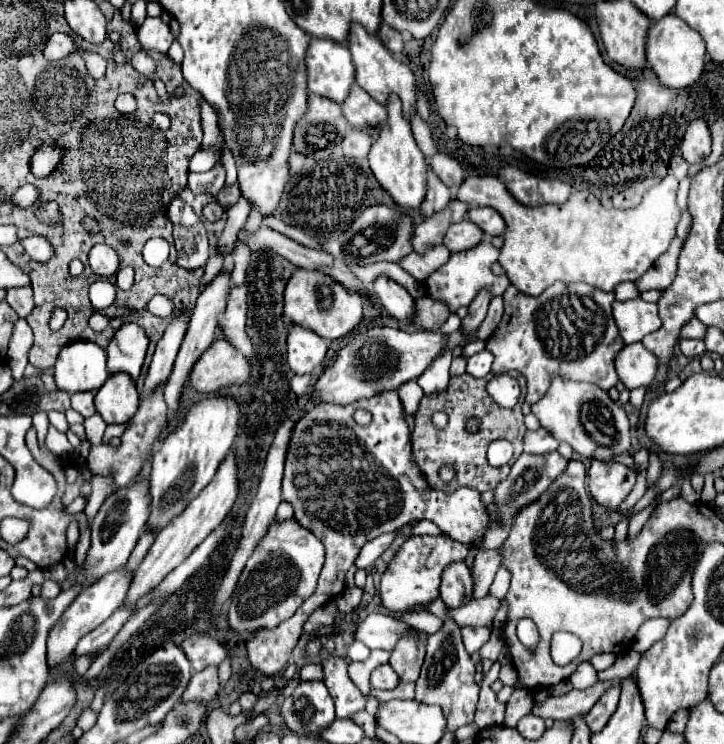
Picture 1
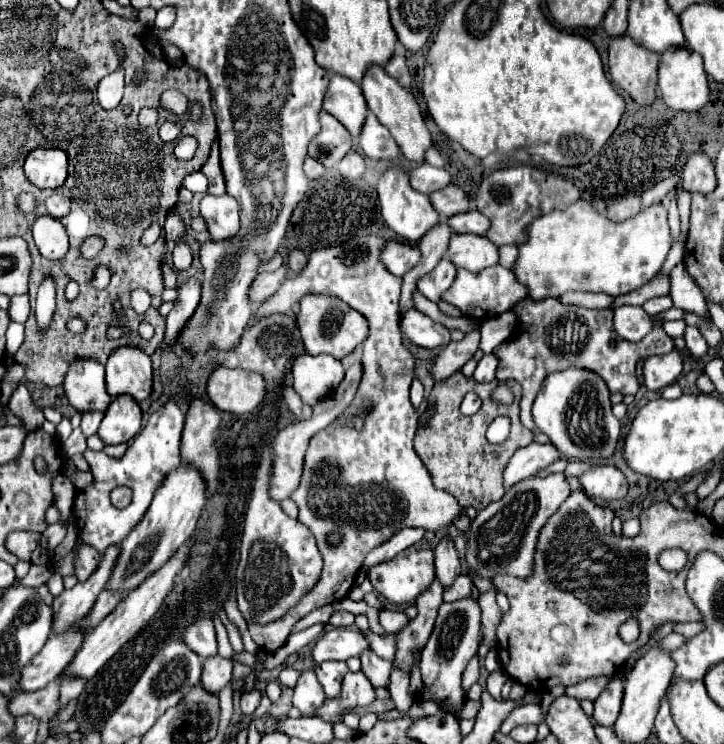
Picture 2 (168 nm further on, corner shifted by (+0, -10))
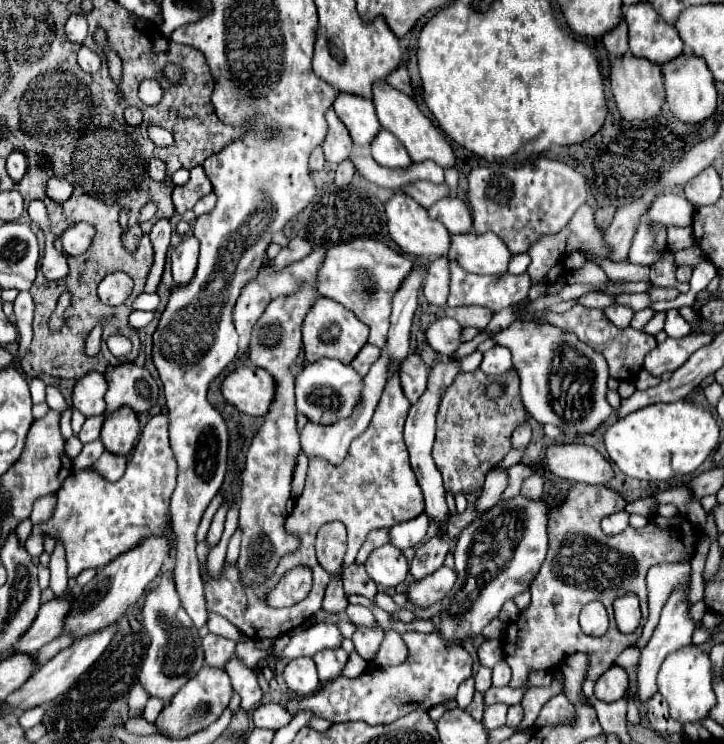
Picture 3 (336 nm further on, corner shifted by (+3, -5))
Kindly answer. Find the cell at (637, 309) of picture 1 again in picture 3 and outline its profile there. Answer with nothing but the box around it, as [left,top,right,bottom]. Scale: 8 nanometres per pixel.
[603,305,633,329]

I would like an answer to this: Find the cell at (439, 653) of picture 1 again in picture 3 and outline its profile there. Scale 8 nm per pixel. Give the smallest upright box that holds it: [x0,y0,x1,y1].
[441,495,547,643]

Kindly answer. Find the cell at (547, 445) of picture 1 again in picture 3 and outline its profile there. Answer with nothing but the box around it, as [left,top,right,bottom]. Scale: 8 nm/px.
[475,467,507,515]

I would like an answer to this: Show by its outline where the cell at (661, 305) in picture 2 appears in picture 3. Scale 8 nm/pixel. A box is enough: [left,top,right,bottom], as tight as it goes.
[615,293,651,311]

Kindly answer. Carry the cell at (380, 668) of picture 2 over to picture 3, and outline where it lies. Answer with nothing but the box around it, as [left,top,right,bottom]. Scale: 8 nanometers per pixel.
[351,625,383,661]

